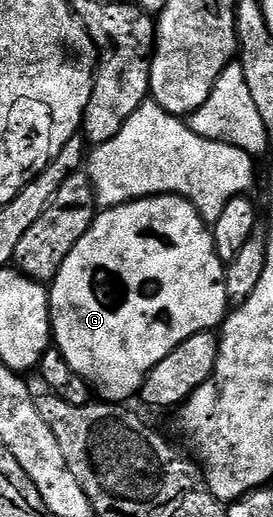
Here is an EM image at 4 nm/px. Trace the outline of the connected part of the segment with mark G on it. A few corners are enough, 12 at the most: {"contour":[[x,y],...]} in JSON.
{"contour":[[179,194],[104,208],[50,284],[55,347],[105,401],[228,315]]}

